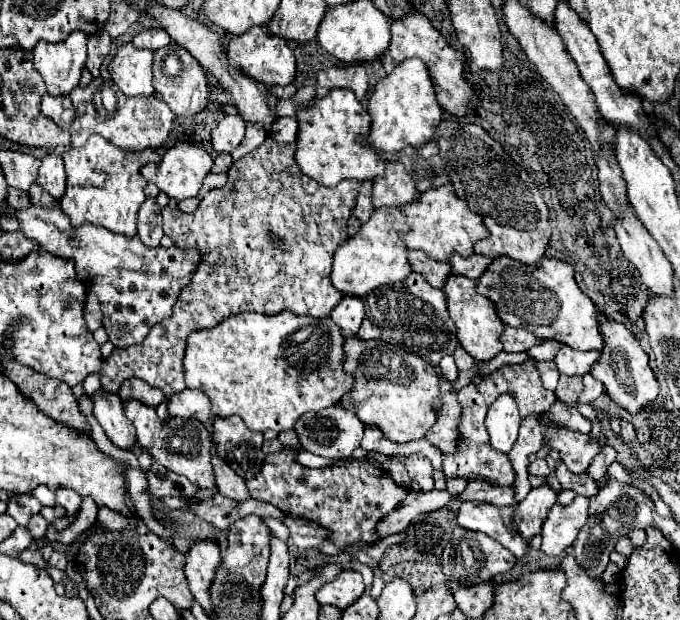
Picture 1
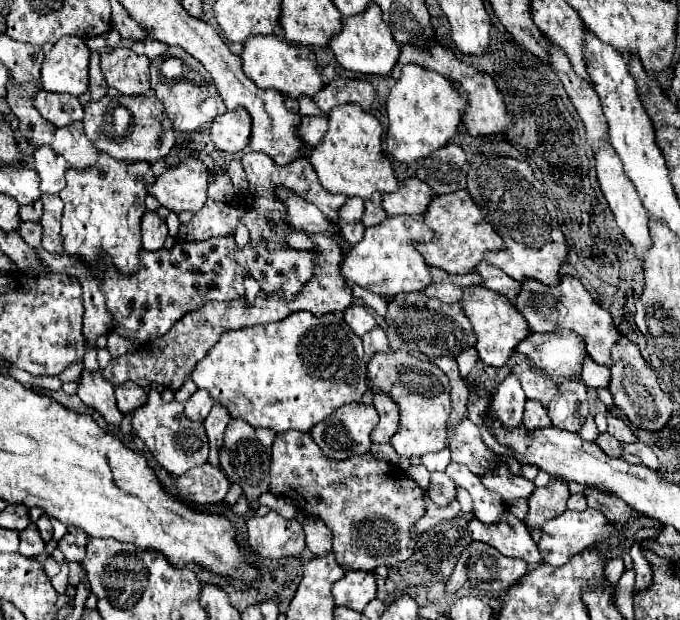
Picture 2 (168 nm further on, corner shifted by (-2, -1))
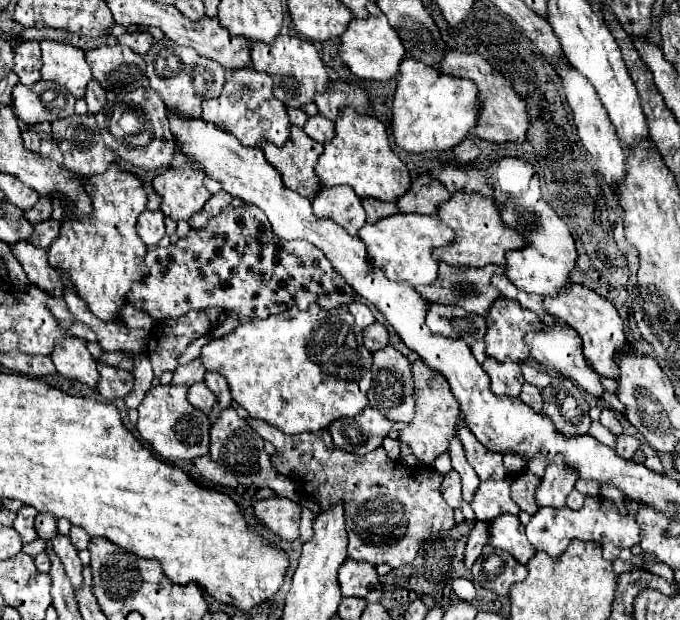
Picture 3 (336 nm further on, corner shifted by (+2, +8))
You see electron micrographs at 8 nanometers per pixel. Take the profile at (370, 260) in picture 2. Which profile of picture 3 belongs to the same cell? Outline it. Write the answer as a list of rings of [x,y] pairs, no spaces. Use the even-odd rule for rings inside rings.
[[[395,214],[377,220],[375,224],[365,222],[359,230],[359,238],[367,246],[369,264],[373,270],[383,270],[389,280],[407,282],[409,286],[431,284],[437,278],[437,260],[433,260],[433,250],[447,246],[455,240],[455,234],[449,226],[439,222],[437,216],[423,214]]]

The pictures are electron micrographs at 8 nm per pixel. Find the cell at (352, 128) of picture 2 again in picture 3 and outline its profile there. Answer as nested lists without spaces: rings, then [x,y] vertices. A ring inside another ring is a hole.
[[[341,108],[335,120],[335,136],[325,142],[325,150],[315,164],[315,172],[323,186],[351,186],[359,198],[379,198],[393,202],[397,196],[405,194],[411,182],[409,170],[403,160],[391,150],[387,128],[381,120],[369,114],[359,114],[351,108]]]

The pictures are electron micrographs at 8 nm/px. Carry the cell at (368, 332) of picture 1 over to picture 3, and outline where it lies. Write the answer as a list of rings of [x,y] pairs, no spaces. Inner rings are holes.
[[[373,322],[371,326],[367,326],[363,330],[363,344],[369,352],[375,352],[375,350],[381,350],[387,346],[387,340],[389,340],[389,334],[387,334],[387,328],[381,324],[381,322]]]

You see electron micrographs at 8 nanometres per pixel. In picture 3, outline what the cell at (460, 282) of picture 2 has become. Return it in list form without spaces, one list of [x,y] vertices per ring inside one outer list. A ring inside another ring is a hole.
[[[439,262],[439,276],[433,284],[427,286],[417,286],[415,290],[429,302],[455,302],[457,306],[463,306],[467,312],[485,316],[491,302],[495,298],[501,298],[495,286],[491,286],[491,274],[495,270],[505,272],[505,266],[483,266],[483,268],[467,268],[467,266],[449,266]]]

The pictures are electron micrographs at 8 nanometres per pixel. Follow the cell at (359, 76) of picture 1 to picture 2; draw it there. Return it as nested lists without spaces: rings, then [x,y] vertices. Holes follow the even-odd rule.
[[[339,77],[339,79],[331,81],[313,97],[317,107],[325,115],[329,115],[329,111],[333,107],[345,105],[345,103],[359,103],[363,107],[363,111],[369,111],[373,99],[375,99],[375,89],[371,87],[371,83],[359,81],[359,79],[349,79],[349,77]]]

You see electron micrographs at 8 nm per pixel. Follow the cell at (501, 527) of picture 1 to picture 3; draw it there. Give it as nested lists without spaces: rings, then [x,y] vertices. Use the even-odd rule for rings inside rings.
[[[501,514],[489,522],[489,544],[507,550],[521,564],[527,564],[537,552],[527,540],[519,516],[513,514]]]

